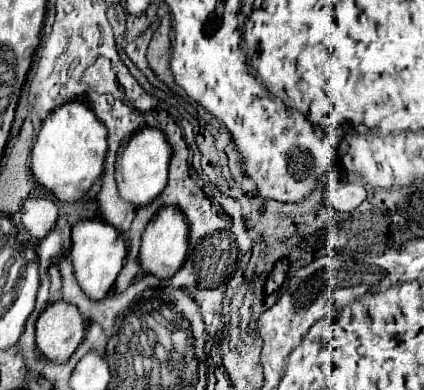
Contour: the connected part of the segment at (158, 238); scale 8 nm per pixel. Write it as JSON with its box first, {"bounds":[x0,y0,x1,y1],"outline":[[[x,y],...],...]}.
{"bounds":[139,206,189,280],"outline":[[[163,206],[151,218],[151,222],[147,224],[147,228],[143,232],[143,238],[141,238],[139,262],[141,262],[143,270],[161,278],[161,280],[171,278],[181,268],[181,264],[185,262],[187,248],[189,248],[187,238],[189,238],[189,224],[187,224],[183,212],[179,212],[179,208],[175,208],[175,206]]]}

